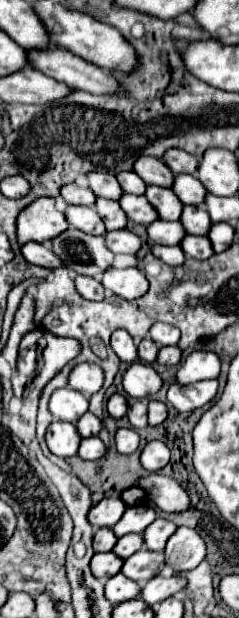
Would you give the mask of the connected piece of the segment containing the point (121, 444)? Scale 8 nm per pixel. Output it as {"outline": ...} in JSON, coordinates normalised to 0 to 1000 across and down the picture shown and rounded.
{"outline":[[[506,693],[506,696],[490,696],[481,715],[490,715],[490,728],[506,735],[556,735],[582,725],[590,709],[556,693]]]}

